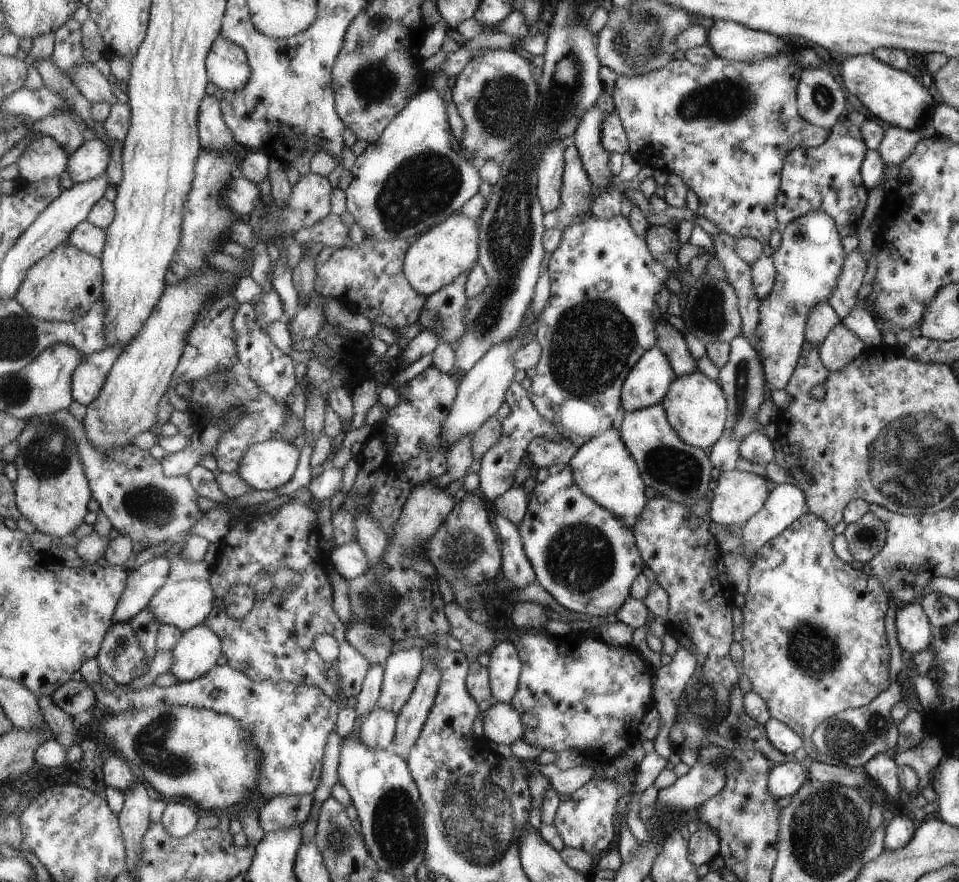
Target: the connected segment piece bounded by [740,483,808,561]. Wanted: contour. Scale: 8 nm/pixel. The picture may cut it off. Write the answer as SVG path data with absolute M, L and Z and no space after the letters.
M789 483L774 485L764 506L740 528L740 552L751 561L757 549L808 512L804 492Z

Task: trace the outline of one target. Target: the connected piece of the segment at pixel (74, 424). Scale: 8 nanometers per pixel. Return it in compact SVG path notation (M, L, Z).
M67 409L29 419L29 421L51 421L71 431L76 438L84 467L88 473L90 487L102 512L111 520L121 535L138 542L142 550L157 546L165 540L172 544L187 537L188 530L202 516L197 507L198 495L191 487L187 475L165 476L160 462L151 457L149 451L136 445L125 445L116 451L100 451L88 438L82 421L79 422Z

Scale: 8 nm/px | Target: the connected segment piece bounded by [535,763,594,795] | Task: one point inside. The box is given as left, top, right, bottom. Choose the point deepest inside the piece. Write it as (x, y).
(564, 782)

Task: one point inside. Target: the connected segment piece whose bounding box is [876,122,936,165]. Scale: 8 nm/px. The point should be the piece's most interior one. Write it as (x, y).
(895, 144)

